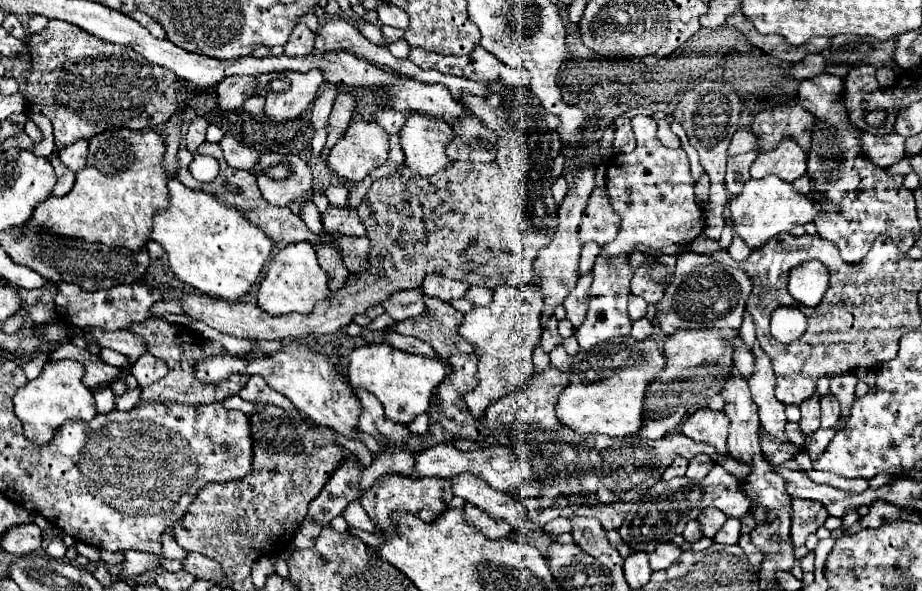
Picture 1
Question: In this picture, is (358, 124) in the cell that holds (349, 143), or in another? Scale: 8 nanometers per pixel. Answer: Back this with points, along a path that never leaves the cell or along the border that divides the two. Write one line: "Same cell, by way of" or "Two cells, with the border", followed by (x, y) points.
Same cell, by way of (358, 135)

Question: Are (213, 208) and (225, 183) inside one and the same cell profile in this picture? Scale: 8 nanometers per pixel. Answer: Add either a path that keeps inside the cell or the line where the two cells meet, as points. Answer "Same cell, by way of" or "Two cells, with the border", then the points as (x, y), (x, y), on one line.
Two cells, with the border (182, 182), (184, 186), (194, 190), (210, 191), (210, 194), (215, 194), (216, 198), (219, 198), (222, 202), (243, 211), (244, 216), (251, 221)

